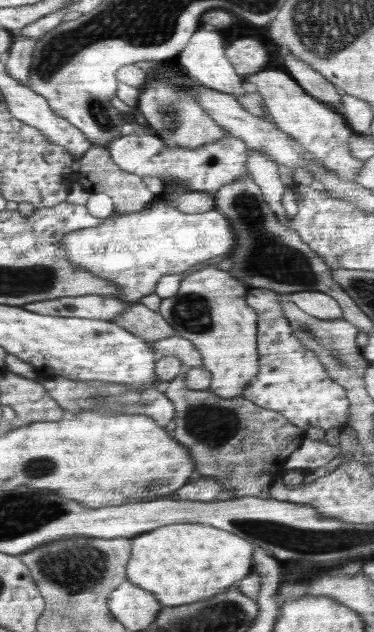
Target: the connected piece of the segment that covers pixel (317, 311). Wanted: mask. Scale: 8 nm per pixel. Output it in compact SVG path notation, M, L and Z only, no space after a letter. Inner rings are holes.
M318 291L293 292L286 294L288 300L292 301L300 310L320 320L334 320L343 318L341 306L335 298L329 294Z

